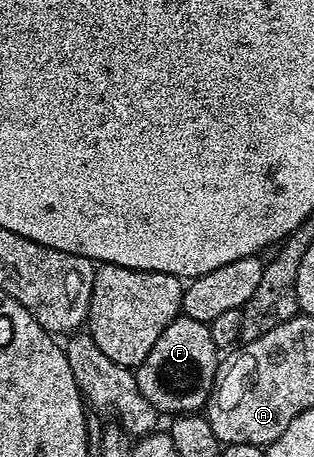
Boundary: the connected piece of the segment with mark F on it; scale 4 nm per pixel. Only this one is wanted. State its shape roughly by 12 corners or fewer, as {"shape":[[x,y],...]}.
{"shape":[[177,317],[138,389],[168,417],[199,412],[218,383],[209,324]]}

